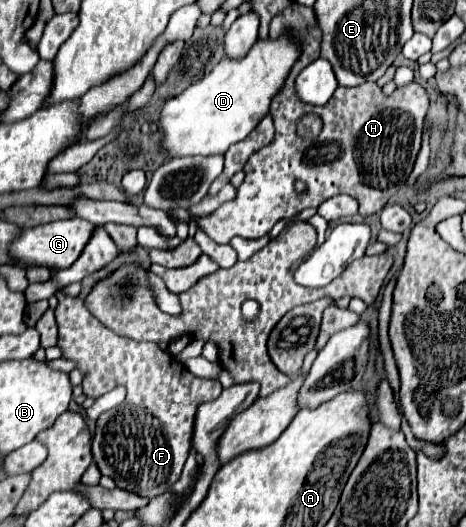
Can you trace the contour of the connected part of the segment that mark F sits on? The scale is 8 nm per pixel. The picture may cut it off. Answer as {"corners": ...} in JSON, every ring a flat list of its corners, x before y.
{"corners":[[64,288,56,290,56,298,58,298,56,320,58,320,58,332,60,332,58,346,62,348,64,358,76,360,78,370,84,374,84,396,102,396,114,390,116,386,126,388,126,400,120,406,100,414,100,418,96,420,92,454,100,474,110,476,118,488,138,496,156,498,168,492,180,478,186,456,190,454,196,410,202,402,208,402,220,396,222,392,220,382,192,376,178,358,160,350,154,342,138,342,108,330,88,312,84,298,68,296]]}

